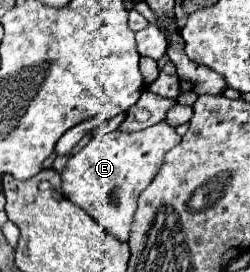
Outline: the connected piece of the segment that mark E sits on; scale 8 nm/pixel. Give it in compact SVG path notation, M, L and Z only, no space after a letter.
M166 120L138 132L114 130L110 134L98 134L88 146L74 154L62 170L64 194L68 200L94 216L108 234L128 240L130 222L136 212L136 198L152 182L164 154L178 142L180 136Z

